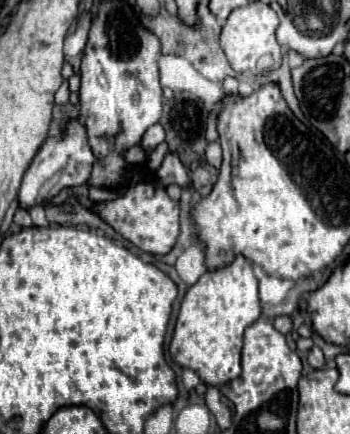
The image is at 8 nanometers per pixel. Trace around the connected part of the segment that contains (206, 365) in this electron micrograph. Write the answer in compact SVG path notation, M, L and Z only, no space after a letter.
M238 255L234 263L224 269L206 271L182 299L174 337L168 349L172 361L196 371L206 385L228 383L242 373L240 353L244 345L244 331L258 321L260 313L258 279L244 255Z

